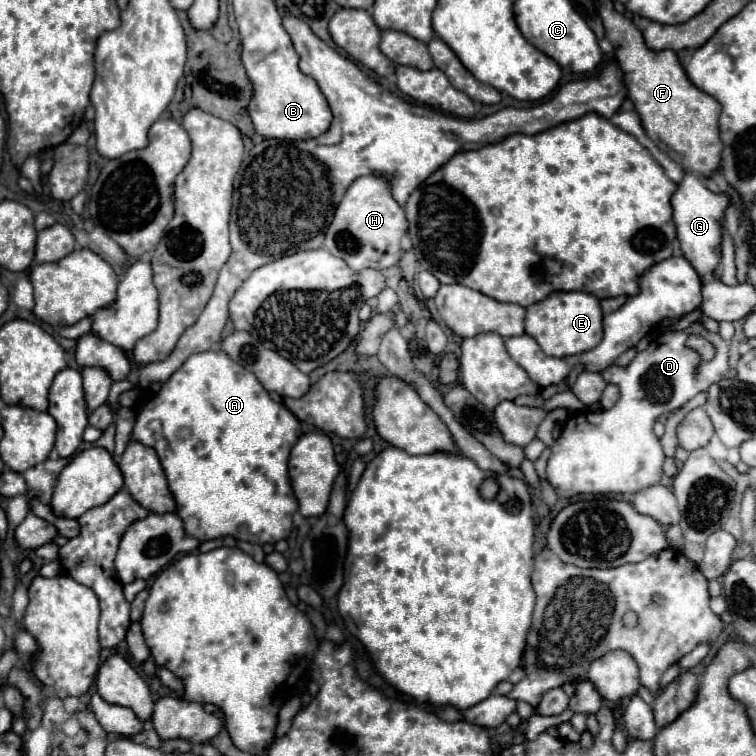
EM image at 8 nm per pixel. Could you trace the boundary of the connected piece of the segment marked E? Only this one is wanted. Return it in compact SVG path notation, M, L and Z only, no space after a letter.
M554 292L546 300L526 308L526 334L532 336L548 356L588 352L598 346L604 336L600 300L588 292Z

